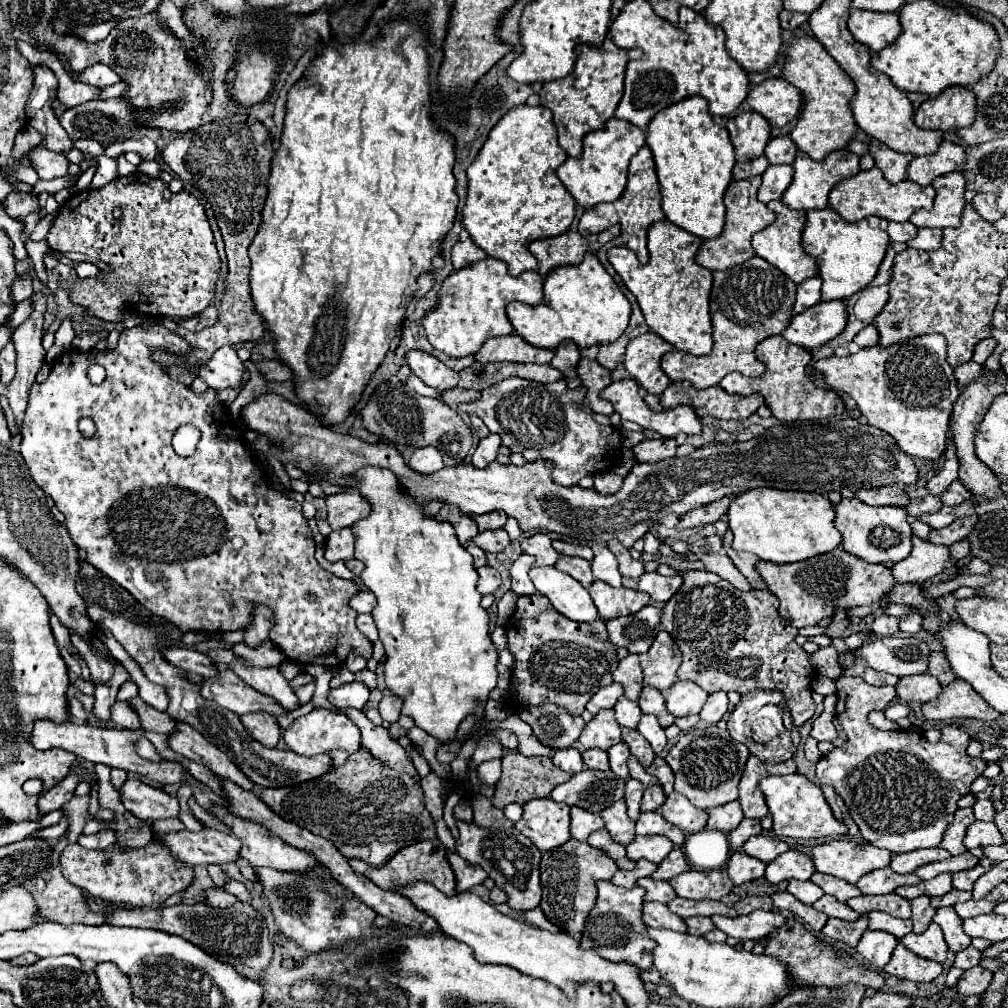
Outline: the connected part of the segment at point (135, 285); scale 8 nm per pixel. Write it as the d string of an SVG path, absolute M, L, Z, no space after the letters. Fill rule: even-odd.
M133 173L127 177L117 177L109 185L89 193L71 195L61 207L49 235L47 243L59 253L83 253L95 263L105 263L111 269L101 271L99 277L77 279L67 287L69 299L75 305L87 309L89 315L107 321L121 323L123 311L137 311L141 315L163 315L163 317L183 317L189 319L199 315L215 297L215 281L219 277L219 255L215 249L213 233L199 199L187 191L171 193L167 183L161 179L147 177L143 173ZM113 209L121 209L121 219L113 219Z

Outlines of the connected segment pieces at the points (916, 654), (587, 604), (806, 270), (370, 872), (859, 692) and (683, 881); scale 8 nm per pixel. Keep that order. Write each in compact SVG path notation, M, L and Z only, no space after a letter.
M903 635L871 639L867 645L859 647L855 655L859 655L867 667L895 677L925 673L929 663L927 643Z
M533 567L529 577L537 593L545 595L553 609L567 619L591 623L599 617L589 591L567 573L561 573L555 567Z
M771 201L767 207L775 211L777 219L775 219L775 223L771 227L765 227L763 231L753 235L751 245L753 245L755 253L761 259L765 259L767 263L775 265L779 271L783 271L795 283L801 283L801 281L805 281L809 277L815 277L817 275L817 263L801 247L801 231L803 231L803 225L805 225L805 211L791 211L781 201Z
M439 839L419 841L415 845L403 847L399 853L395 853L387 861L387 865L383 869L375 869L359 859L349 859L349 865L351 865L351 869L355 869L355 873L365 875L367 879L371 879L377 887L381 887L385 891L393 891L395 885L405 885L405 883L413 883L413 881L427 881L427 883L435 885L439 891L443 891L445 895L455 893L455 875L451 871L449 861L447 861L447 849L443 847L443 843Z
M839 677L835 681L835 687L837 687L835 717L839 719L839 725L847 733L847 741L841 747L835 747L829 755L819 759L817 779L821 783L831 785L843 797L853 821L857 823L867 843L875 847L883 847L891 851L893 855L915 851L915 849L925 849L925 847L939 847L941 837L947 825L953 821L953 815L957 811L957 799L969 793L971 783L983 773L983 769L987 767L987 761L981 757L967 755L969 735L957 727L945 727L945 733L935 745L931 745L917 731L875 729L867 721L867 715L869 711L885 709L891 703L891 699L895 697L895 687L891 685L873 687L873 685L867 685L861 677Z
M685 871L673 877L671 887L683 899L721 899L733 889L725 871Z

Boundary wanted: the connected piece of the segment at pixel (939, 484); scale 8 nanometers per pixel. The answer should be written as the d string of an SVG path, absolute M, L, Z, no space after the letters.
M953 437L947 441L947 451L945 451L945 465L943 469L927 483L929 493L941 495L955 479L959 477L959 459L957 459L957 447L953 443Z

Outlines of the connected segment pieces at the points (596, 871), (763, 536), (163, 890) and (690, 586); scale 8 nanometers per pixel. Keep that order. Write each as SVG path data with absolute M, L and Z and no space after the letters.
M569 839L561 847L555 847L551 851L545 851L541 855L541 887L543 887L543 899L541 909L545 917L555 923L561 929L567 929L571 937L579 937L585 925L585 919L589 911L595 905L597 889L595 881L599 879L611 879L617 871L617 865L611 857L607 857L603 851L591 847L589 843Z
M751 489L731 503L729 527L733 529L733 549L757 555L771 563L795 563L841 547L841 533L835 529L835 507L825 495L779 489Z
M149 843L141 849L127 851L119 845L111 845L103 851L87 851L81 845L67 845L61 851L59 865L63 877L79 885L87 895L101 901L131 903L141 907L159 907L167 897L185 889L191 883L193 875L193 871L185 863L177 861L159 843Z
M681 571L683 585L663 607L661 629L665 629L683 653L683 663L677 669L679 679L689 679L701 685L705 691L737 691L739 695L757 689L777 689L785 695L787 707L793 715L793 725L799 727L815 713L815 703L811 699L811 679L815 675L809 655L795 643L797 629L791 627L777 613L777 599L769 589L751 589L743 593L731 583L723 581L711 571Z

